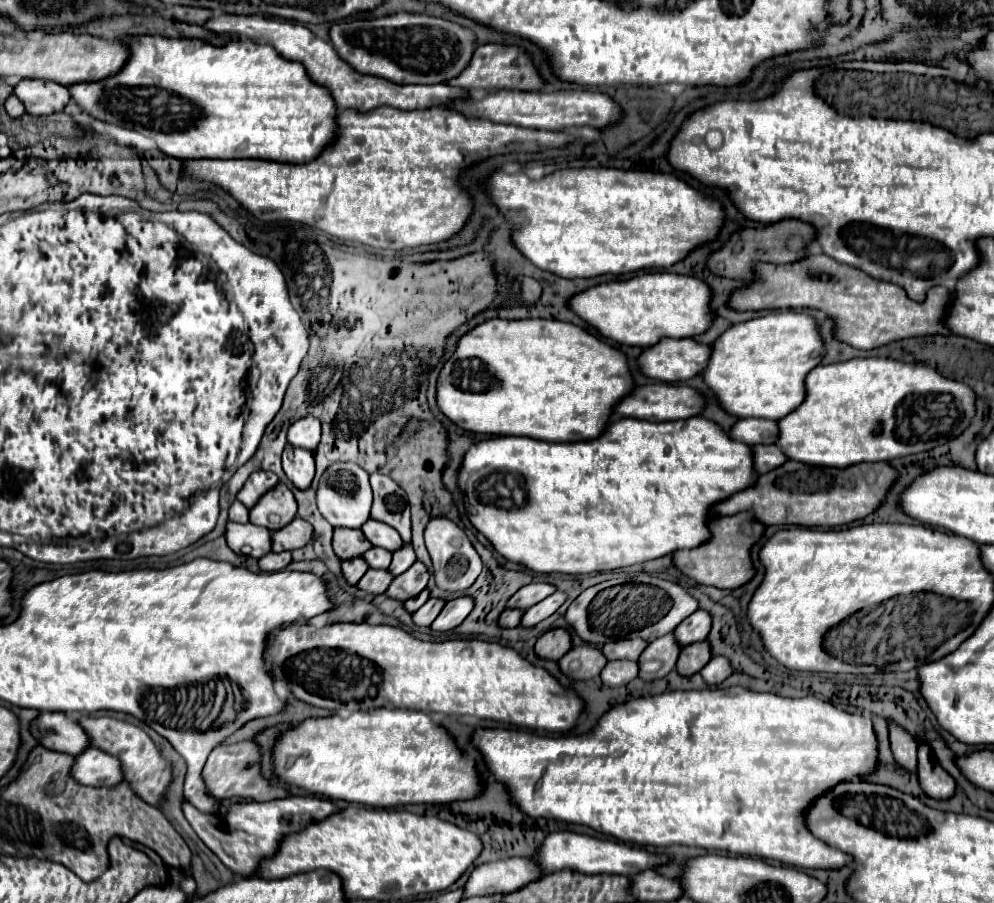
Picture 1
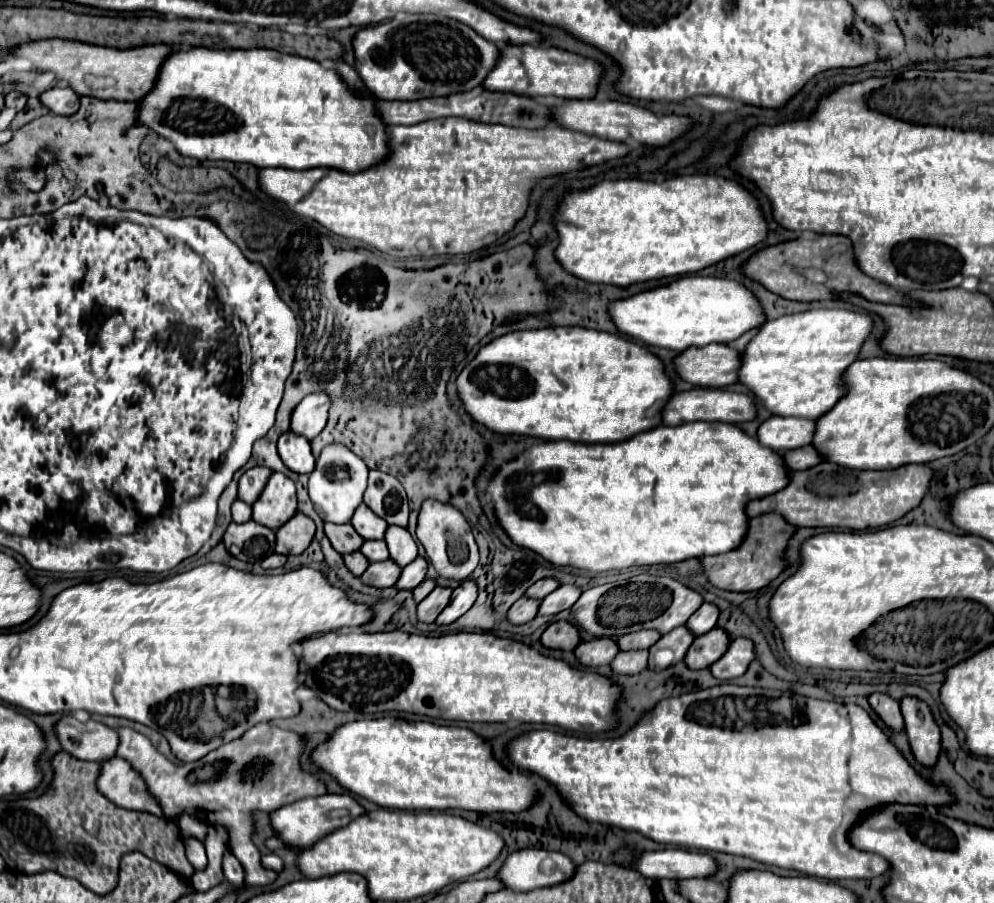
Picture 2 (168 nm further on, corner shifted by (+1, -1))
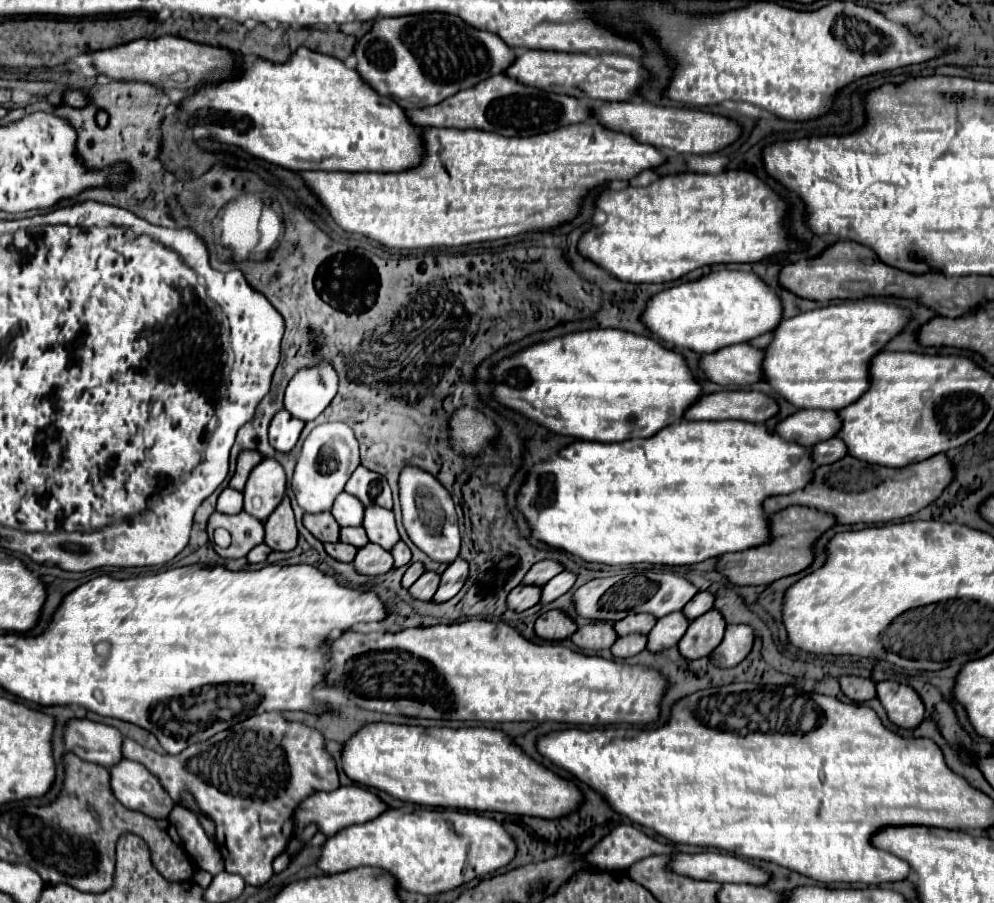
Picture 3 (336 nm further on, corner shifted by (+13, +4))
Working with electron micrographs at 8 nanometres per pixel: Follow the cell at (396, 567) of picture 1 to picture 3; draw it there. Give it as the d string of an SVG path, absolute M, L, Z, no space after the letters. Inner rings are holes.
M367 507L365 509L363 529L367 531L369 541L381 545L385 551L391 551L399 541L393 511L383 511L383 507Z

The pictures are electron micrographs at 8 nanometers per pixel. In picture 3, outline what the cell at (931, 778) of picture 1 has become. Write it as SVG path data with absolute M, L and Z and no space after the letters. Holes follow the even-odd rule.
M895 681L877 683L877 699L885 707L891 723L897 727L917 729L925 719L925 705L909 685Z

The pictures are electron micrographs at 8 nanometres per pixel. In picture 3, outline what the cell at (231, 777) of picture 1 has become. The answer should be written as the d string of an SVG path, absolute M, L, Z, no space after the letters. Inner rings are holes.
M263 713L253 715L239 725L229 727L227 731L217 733L209 741L189 745L179 755L159 755L151 749L141 747L137 741L123 737L123 757L145 765L161 783L161 787L173 797L189 793L195 799L195 805L203 815L215 823L215 841L223 855L225 869L229 873L241 875L245 883L263 885L273 875L273 859L285 851L289 837L285 833L285 823L289 827L291 815L299 801L313 795L315 791L333 791L339 787L339 777L333 759L325 751L325 739L317 729L311 729L303 723L291 723L281 717L281 713Z

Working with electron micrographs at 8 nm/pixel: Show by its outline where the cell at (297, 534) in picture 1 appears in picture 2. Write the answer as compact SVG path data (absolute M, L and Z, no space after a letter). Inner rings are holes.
M297 512L277 530L277 554L303 554L315 536L315 524L309 516Z

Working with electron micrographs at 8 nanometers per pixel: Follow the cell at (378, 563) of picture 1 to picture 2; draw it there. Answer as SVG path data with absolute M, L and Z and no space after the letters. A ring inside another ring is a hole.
M365 540L359 550L367 556L369 562L381 562L381 560L389 558L387 544L383 540Z

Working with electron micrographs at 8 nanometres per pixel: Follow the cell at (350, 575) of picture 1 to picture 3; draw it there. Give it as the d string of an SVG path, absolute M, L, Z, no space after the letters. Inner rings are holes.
M327 543L325 545L325 551L333 557L333 559L337 559L337 561L343 561L343 563L351 563L353 559L355 559L355 555L357 555L357 547L351 547L351 545L347 545L347 543Z

